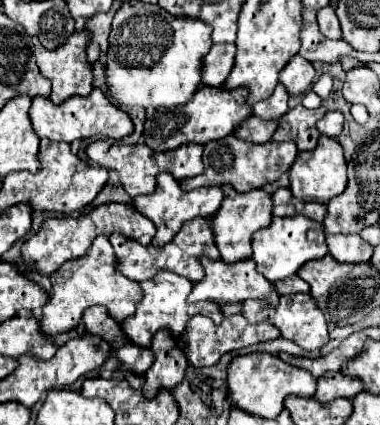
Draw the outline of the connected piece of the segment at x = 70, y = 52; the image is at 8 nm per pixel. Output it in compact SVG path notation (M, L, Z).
M83 29L83 31L73 33L61 47L49 51L41 45L38 37L32 37L33 55L37 59L37 65L39 65L41 73L53 85L53 91L49 95L49 99L53 103L63 103L65 99L69 99L73 95L89 95L91 93L91 89L93 89L93 65L87 61L87 53L85 53L87 45L89 45L89 39L91 39L91 33L87 33Z

